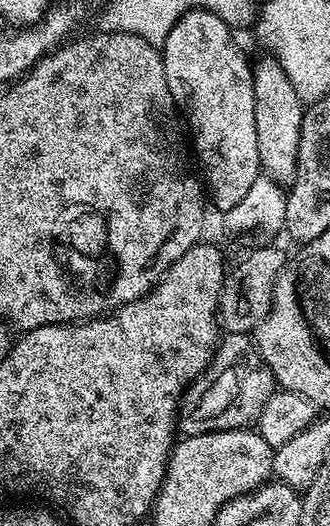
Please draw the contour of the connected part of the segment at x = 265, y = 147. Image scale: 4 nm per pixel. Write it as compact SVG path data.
M271 55L253 62L254 98L256 99L256 151L260 155L261 172L283 187L294 184L298 170L298 144L304 104L292 89L284 68Z

